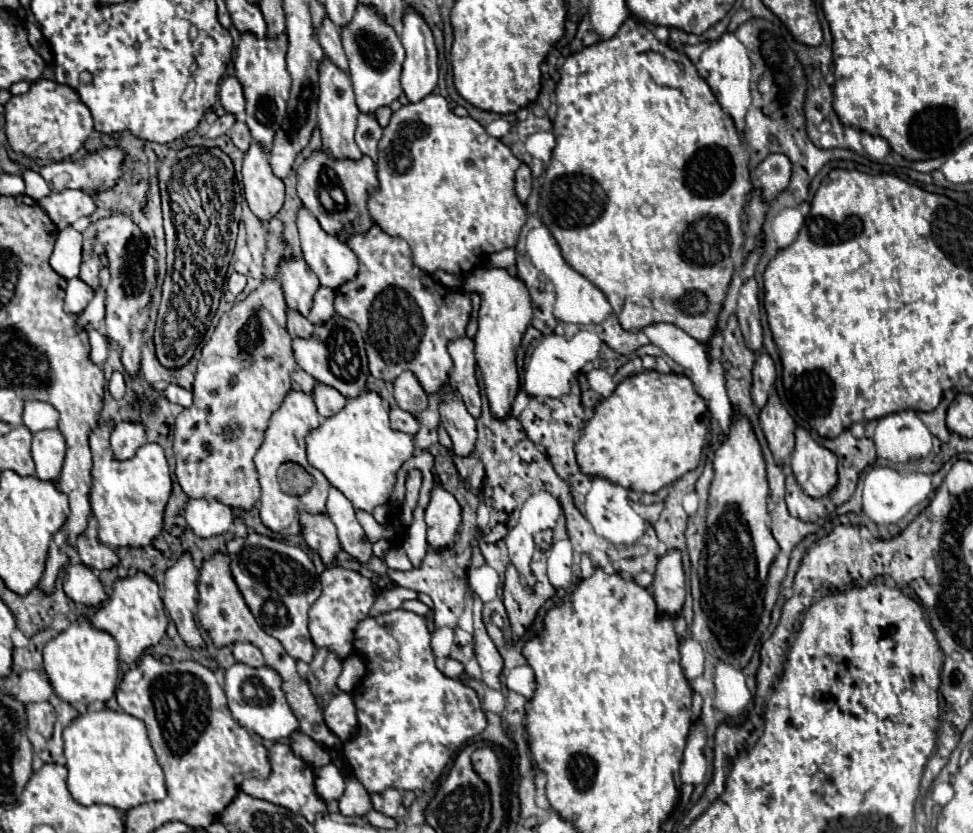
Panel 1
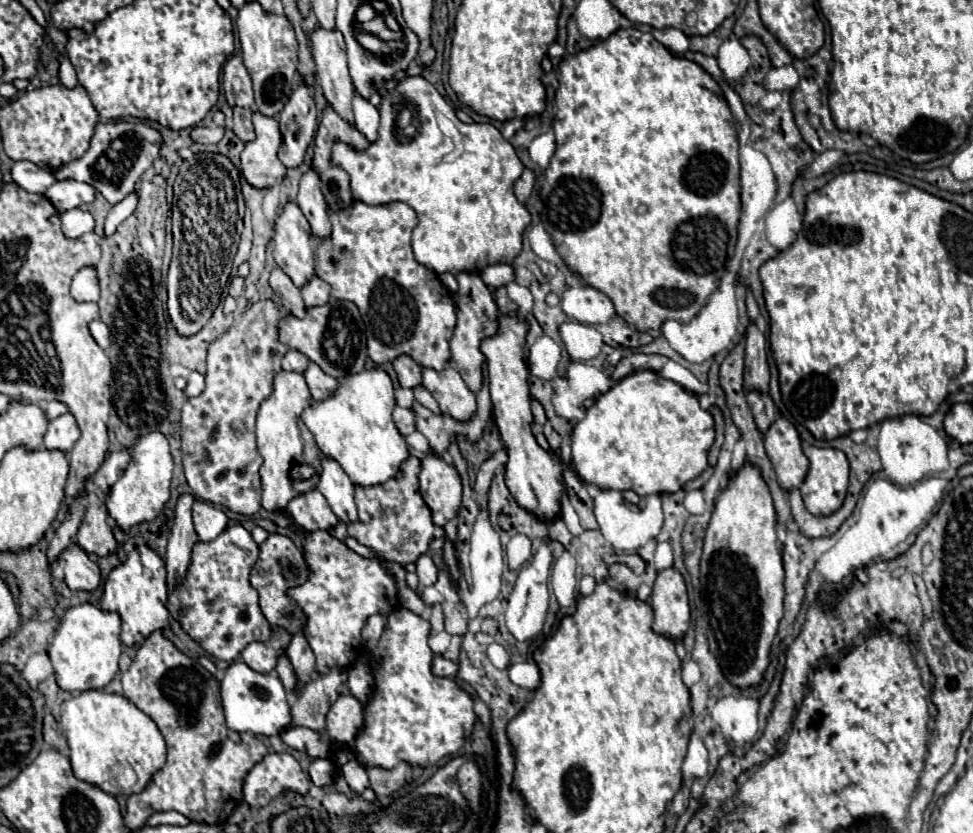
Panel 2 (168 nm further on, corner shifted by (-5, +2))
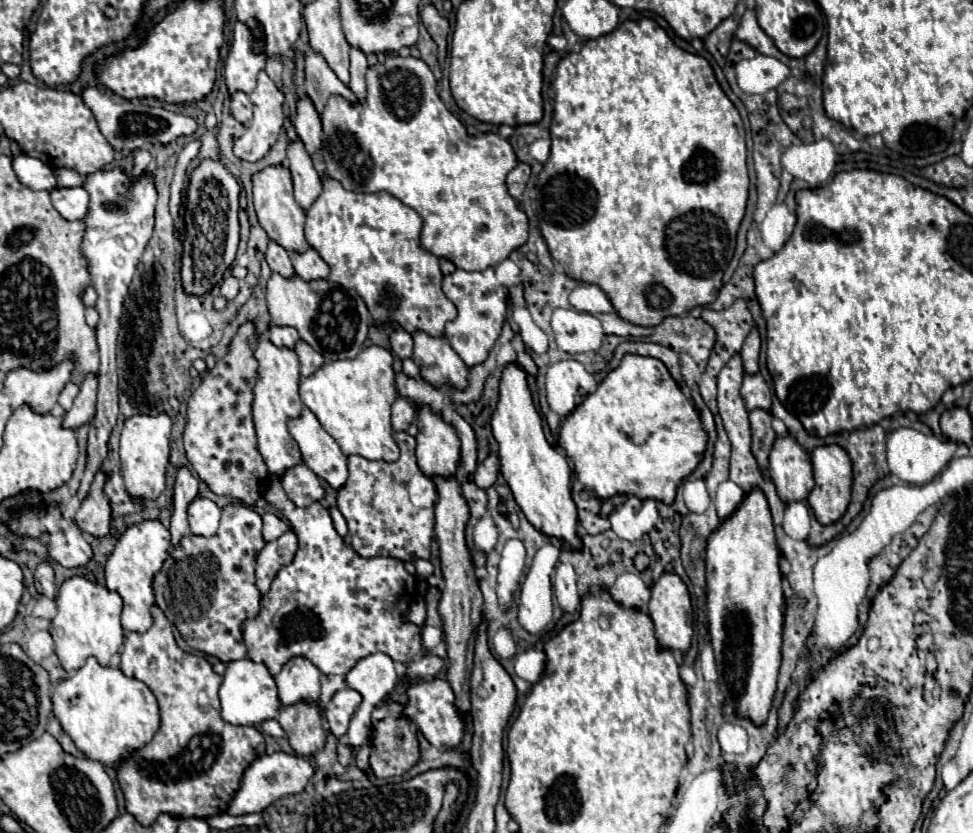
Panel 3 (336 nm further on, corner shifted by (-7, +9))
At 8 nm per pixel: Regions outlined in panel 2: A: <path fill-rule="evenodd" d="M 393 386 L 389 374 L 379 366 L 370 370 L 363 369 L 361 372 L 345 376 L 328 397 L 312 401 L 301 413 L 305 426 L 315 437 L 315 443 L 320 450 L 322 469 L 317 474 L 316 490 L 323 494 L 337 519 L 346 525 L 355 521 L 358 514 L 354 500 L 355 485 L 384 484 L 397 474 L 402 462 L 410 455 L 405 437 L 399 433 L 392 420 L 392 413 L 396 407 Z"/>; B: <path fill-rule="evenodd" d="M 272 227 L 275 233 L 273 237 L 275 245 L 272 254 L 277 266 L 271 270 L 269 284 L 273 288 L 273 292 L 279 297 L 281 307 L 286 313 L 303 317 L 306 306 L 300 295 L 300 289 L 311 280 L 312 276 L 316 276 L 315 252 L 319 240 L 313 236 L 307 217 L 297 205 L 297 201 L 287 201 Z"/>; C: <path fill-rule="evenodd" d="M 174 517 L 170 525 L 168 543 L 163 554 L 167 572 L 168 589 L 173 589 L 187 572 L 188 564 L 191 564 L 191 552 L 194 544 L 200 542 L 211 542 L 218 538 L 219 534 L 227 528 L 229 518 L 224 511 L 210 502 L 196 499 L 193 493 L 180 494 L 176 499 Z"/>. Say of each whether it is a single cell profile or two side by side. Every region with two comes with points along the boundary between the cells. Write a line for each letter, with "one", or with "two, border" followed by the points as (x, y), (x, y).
A: two, border (320, 453), (322, 452), (332, 457), (354, 485)
B: two, border (277, 266), (289, 277), (300, 288)
C: two, border (196, 499), (191, 507), (191, 523), (198, 540)

